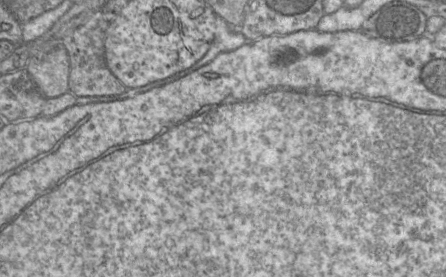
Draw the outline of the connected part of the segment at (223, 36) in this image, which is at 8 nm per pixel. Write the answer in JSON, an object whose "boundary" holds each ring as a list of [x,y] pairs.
{"boundary":[[[216,16],[215,36],[207,53],[190,68],[172,76],[172,78],[170,78],[171,81],[183,77],[208,64],[220,53],[236,50],[244,43],[246,43],[246,38],[238,28],[231,27],[223,18]]]}

